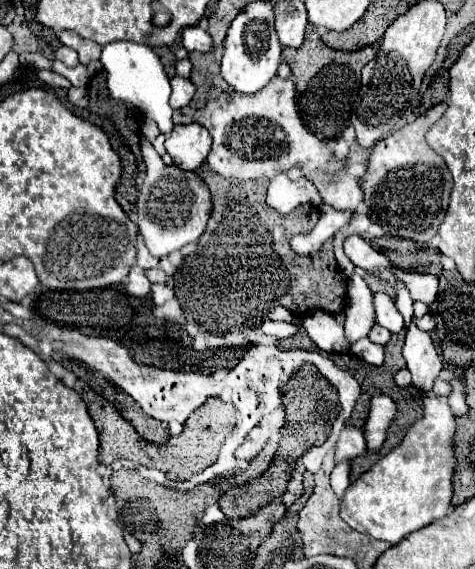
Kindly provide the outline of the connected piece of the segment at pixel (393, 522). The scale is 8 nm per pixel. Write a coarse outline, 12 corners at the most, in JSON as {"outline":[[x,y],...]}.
{"outline":[[454,413],[424,417],[348,487],[340,517],[392,545],[444,517]]}

